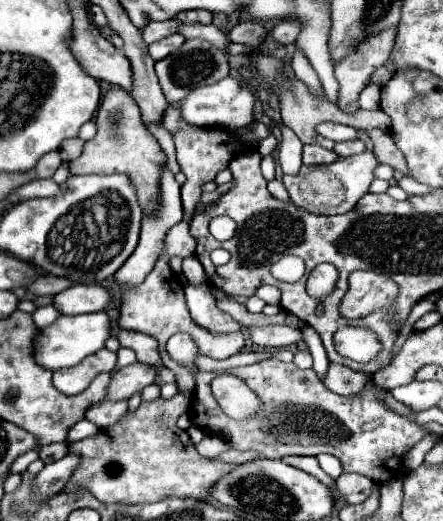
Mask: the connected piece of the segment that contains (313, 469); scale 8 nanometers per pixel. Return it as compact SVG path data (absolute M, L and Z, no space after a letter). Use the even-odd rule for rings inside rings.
M285 457L283 461L285 461L287 465L291 465L291 467L297 467L297 469L301 469L301 471L305 471L305 473L317 477L317 479L319 479L321 483L325 483L327 487L333 487L333 479L319 467L319 463L317 463L315 457Z

